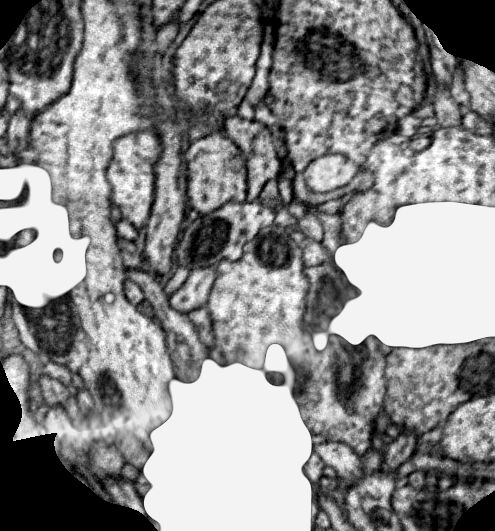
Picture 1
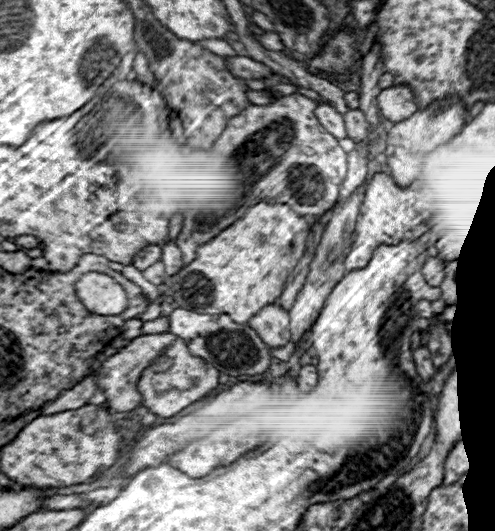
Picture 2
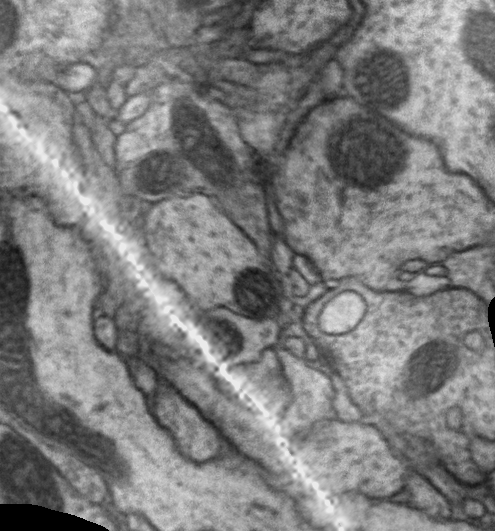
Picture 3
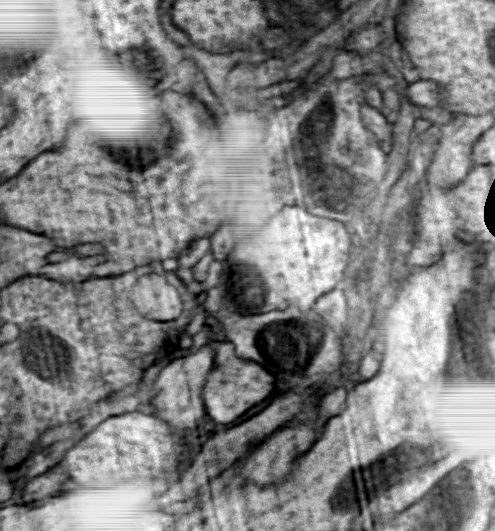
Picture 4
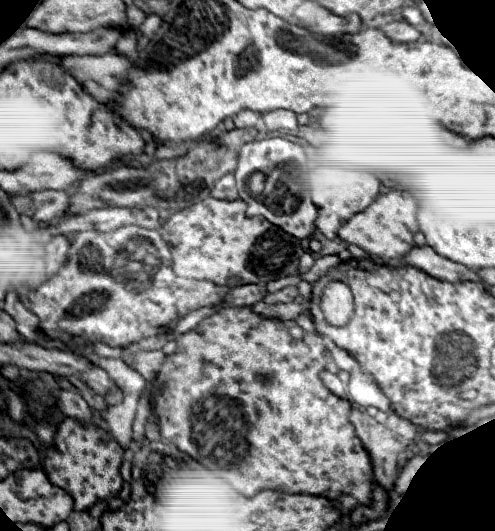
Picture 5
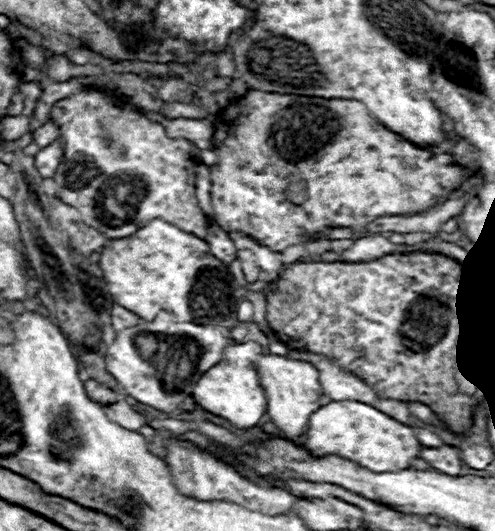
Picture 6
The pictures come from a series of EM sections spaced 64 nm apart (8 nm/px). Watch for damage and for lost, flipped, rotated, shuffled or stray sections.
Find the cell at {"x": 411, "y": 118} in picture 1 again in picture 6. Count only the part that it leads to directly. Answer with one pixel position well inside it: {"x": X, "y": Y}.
{"x": 371, "y": 248}

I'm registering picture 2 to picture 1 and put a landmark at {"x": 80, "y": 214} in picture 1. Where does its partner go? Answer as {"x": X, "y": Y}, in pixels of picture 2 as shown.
{"x": 287, "y": 464}

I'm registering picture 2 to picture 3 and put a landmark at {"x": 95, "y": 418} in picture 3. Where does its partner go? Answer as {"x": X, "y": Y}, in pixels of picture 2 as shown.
{"x": 319, "y": 456}

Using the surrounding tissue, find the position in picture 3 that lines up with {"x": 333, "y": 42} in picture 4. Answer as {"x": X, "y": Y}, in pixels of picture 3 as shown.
{"x": 181, "y": 42}

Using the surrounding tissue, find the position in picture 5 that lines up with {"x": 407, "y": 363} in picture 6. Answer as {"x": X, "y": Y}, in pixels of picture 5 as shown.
{"x": 467, "y": 322}

